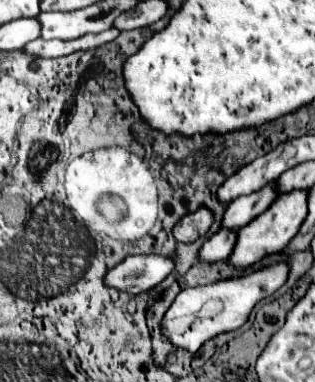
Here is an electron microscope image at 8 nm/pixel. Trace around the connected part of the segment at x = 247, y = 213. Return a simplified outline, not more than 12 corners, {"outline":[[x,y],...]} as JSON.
{"outline":[[271,185],[239,197],[223,215],[221,229],[241,229],[275,201]]}

